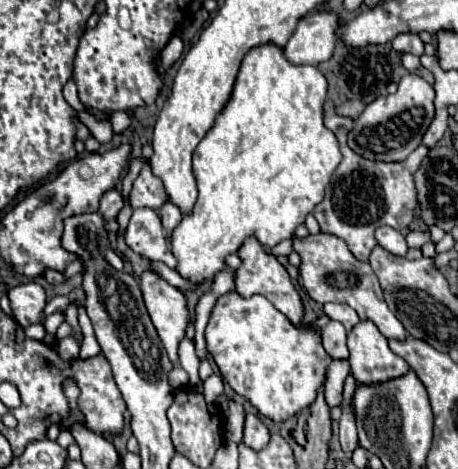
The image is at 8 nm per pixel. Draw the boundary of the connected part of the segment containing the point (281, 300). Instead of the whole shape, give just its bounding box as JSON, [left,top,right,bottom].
[236,236,304,324]

